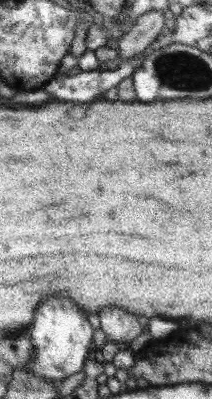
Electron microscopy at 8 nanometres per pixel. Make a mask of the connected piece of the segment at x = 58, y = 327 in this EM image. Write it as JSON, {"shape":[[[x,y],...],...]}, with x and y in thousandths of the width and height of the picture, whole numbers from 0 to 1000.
{"shape":[[[250,739],[175,769],[175,794],[156,799],[137,840],[160,865],[160,895],[151,895],[137,930],[165,940],[203,940],[222,955],[274,960],[387,927],[382,915],[406,910],[401,885],[429,870],[439,825],[429,825],[429,810],[410,805],[410,784],[382,779],[335,749]]]}

